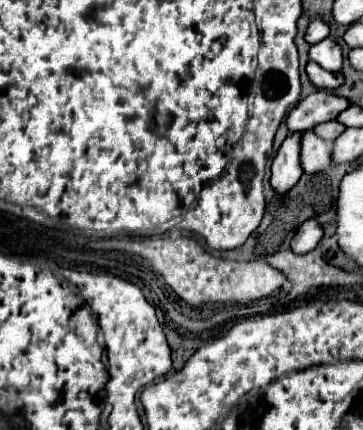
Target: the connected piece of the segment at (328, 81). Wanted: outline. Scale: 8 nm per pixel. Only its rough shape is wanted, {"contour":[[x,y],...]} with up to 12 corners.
{"contour":[[308,62],[310,82],[318,90],[336,90],[344,76]]}

